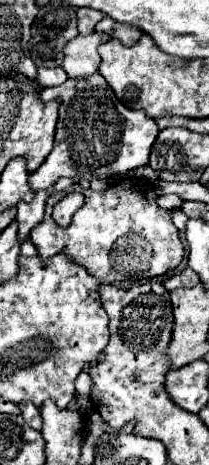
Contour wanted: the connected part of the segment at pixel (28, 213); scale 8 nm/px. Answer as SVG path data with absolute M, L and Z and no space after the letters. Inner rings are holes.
M42 190L42 192L38 192L38 194L34 196L34 200L32 200L30 204L20 202L20 204L16 206L16 208L18 208L16 220L18 220L18 240L20 240L20 242L24 242L24 240L30 236L32 228L36 228L36 226L42 222L46 198L48 198L48 194Z

